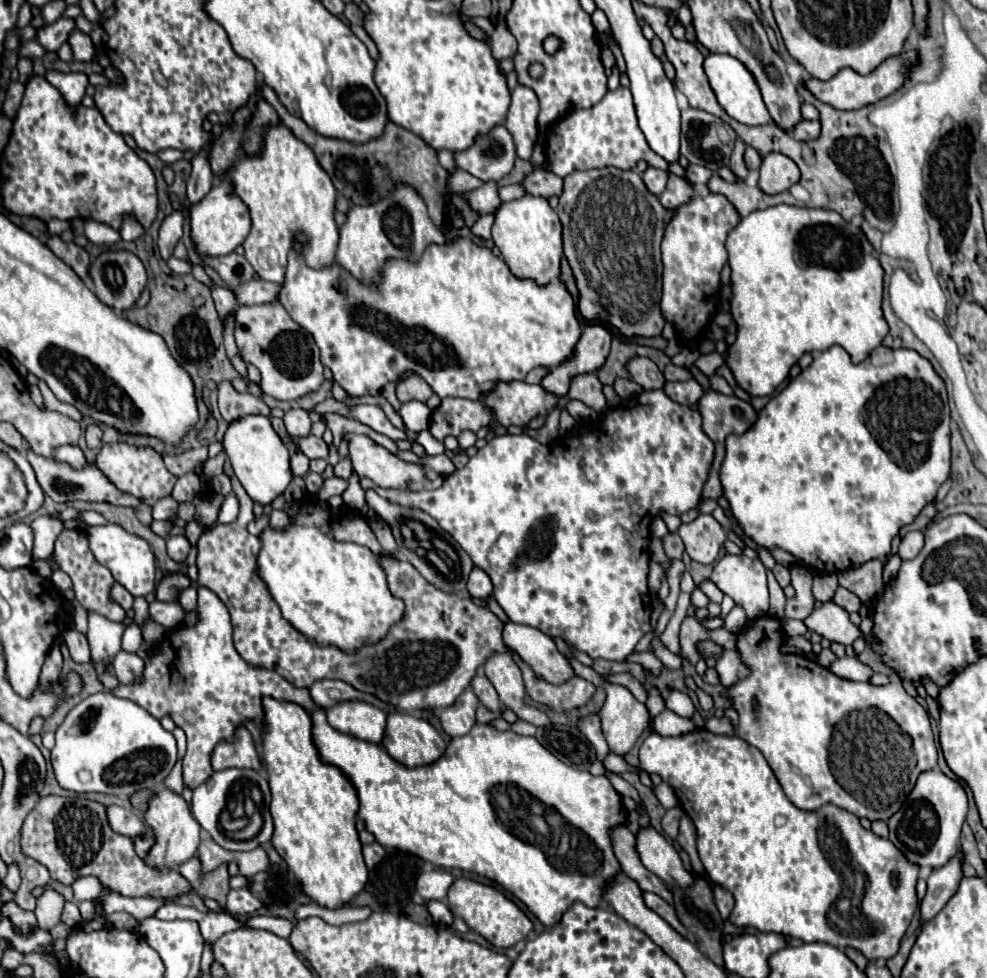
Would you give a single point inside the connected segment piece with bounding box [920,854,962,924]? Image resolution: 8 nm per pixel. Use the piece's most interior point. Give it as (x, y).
(941, 885)

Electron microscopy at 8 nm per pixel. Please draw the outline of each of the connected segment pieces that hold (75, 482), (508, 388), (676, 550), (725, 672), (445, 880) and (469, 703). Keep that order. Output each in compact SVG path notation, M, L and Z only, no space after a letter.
M28 450L26 454L30 466L36 472L38 484L42 486L44 494L50 496L54 502L74 502L74 500L84 500L84 502L108 502L114 506L132 506L132 498L130 494L122 492L120 488L116 488L116 484L94 464L94 462L86 462L80 470L72 468L66 462L60 462L56 458L46 458L46 456L38 456L32 450Z
M510 382L496 384L482 402L494 410L502 426L524 426L536 414L548 414L558 404L558 398L544 392L538 384Z
M668 532L664 538L662 538L662 544L664 544L664 550L666 550L666 556L668 558L682 558L682 552L684 552L684 544L680 540L678 534L674 532Z
M724 648L724 654L718 660L716 670L718 670L718 674L722 678L722 684L726 688L730 688L730 686L734 686L740 680L750 676L750 668L744 664L744 660L742 660L742 656L740 656L740 652L736 648L730 648L730 650Z
M446 870L422 872L416 880L416 890L424 900L444 900L454 878Z
M466 688L458 700L442 710L442 728L448 736L464 736L474 724L476 724L476 708L478 708L478 698L472 688Z

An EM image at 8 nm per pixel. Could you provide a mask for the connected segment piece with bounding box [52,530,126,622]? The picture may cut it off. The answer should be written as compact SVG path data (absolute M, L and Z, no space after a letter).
M64 530L56 544L54 544L54 562L60 570L64 570L70 578L72 578L72 584L74 584L74 596L76 600L84 606L88 612L98 612L102 616L106 616L110 621L122 622L126 617L126 612L116 604L116 602L110 602L110 590L114 586L114 578L110 574L110 570L106 566L102 566L92 550L90 550L90 542L88 542L88 536L84 530Z

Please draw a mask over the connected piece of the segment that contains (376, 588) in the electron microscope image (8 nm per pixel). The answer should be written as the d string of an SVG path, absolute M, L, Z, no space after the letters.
M296 502L286 504L286 512L292 514L296 520L288 532L276 532L272 528L266 528L260 534L262 552L258 556L258 574L262 576L262 580L266 580L266 586L274 596L274 600L278 602L282 616L288 622L292 622L292 626L298 632L302 632L308 640L322 646L334 644L346 652L354 652L364 642L380 640L388 632L388 628L402 618L404 604L402 600L390 594L386 576L380 564L374 560L374 554L358 544L336 542L334 538L318 530L320 526L328 524L328 510L324 502L318 502L310 516L302 516L298 508L300 504Z

